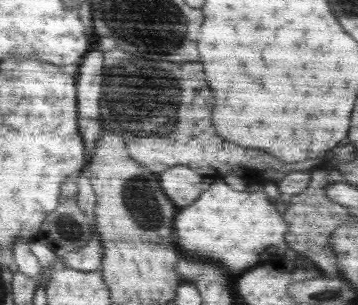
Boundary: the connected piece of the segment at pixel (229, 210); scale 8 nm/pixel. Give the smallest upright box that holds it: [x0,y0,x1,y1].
[176,182,298,279]

